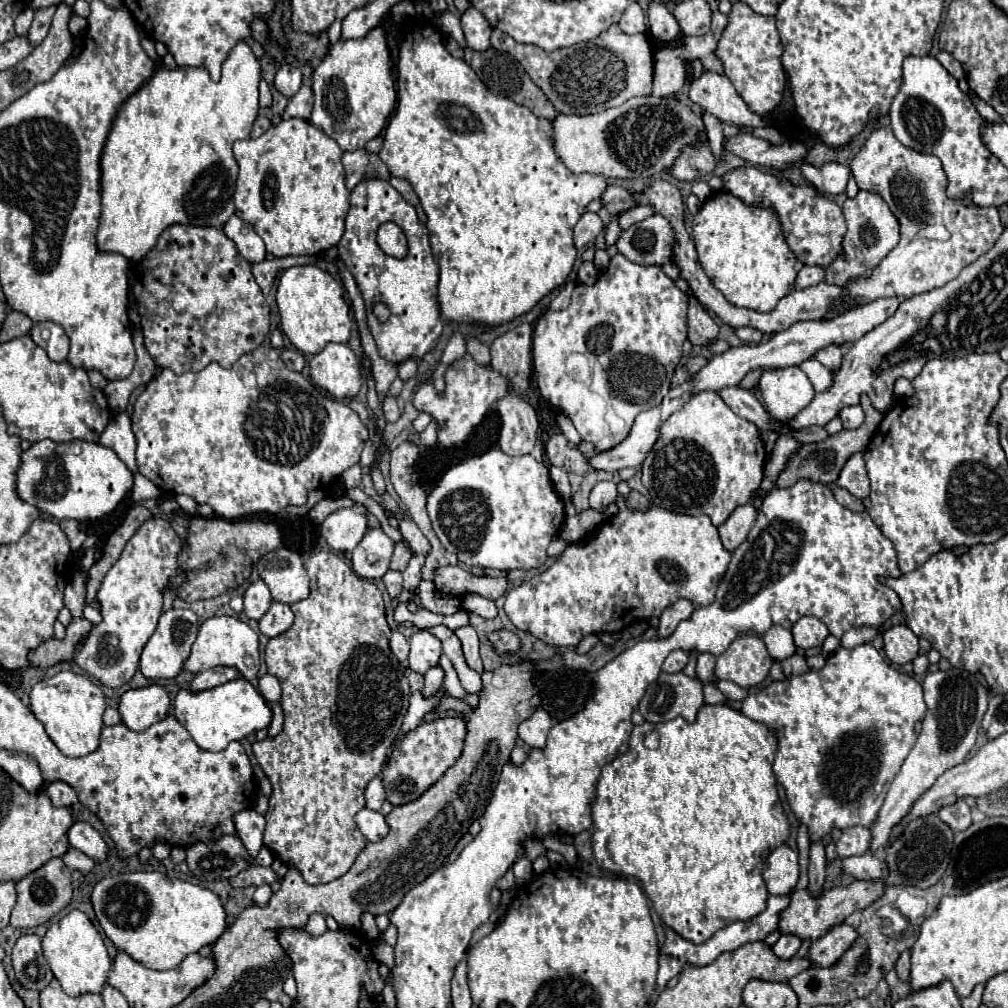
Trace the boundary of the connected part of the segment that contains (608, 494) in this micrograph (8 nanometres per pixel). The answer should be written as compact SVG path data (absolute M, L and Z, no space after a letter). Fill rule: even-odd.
M598 482L590 492L590 508L604 512L608 504L612 504L616 498L618 498L618 492L614 482Z

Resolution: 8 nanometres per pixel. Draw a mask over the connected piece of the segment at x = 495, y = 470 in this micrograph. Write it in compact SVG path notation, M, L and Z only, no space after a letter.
M498 446L484 454L468 456L466 460L450 466L428 492L428 514L432 528L442 546L456 554L468 568L494 568L494 570L532 570L540 568L546 560L546 548L558 534L564 522L564 502L554 492L546 464L536 462L532 456L508 456Z

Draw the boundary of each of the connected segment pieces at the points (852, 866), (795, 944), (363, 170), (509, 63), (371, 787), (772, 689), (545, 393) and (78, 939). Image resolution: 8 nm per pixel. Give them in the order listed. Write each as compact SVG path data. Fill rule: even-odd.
M866 852L862 856L842 858L840 862L842 862L842 870L858 880L876 880L876 878L886 878L886 874L888 874L886 864L870 852Z
M784 934L784 936L780 936L780 940L772 946L772 950L774 950L774 954L776 954L778 958L788 960L788 958L792 958L792 956L798 952L800 944L802 944L802 940L800 940L798 936L794 936L794 934Z
M354 150L342 154L342 166L346 174L346 186L354 188L366 176L378 176L382 180L390 178L386 164L378 158L378 154L370 154L368 150Z
M466 48L464 50L464 60L470 64L470 68L476 72L476 76L480 76L480 80L484 82L484 86L492 94L506 96L506 98L514 100L516 104L526 106L538 118L546 118L546 120L554 120L556 118L558 112L554 110L554 106L546 100L546 96L540 92L540 88L530 80L530 76L524 72L524 68L520 68L520 64L516 64L516 60L512 60L510 54L498 52L494 48L488 48L486 52L476 52L476 50Z
M376 776L368 782L366 790L364 790L364 798L366 798L366 806L370 810L380 810L380 806L384 804L386 800L386 792L384 792L384 786L382 786L382 780Z
M860 644L852 650L846 648L838 648L832 656L826 658L824 668L820 670L810 670L806 674L798 674L792 676L788 680L782 682L772 682L766 688L762 688L756 694L750 694L744 702L742 702L742 712L756 720L756 722L764 722L770 730L776 732L778 738L778 752L776 752L776 760L774 760L774 774L776 780L784 786L786 796L788 796L788 804L794 812L794 816L808 826L808 834L810 834L810 842L820 842L826 834L832 832L832 828L850 828L850 826L870 826L876 820L876 814L886 798L886 792L894 780L894 776L898 774L904 758L908 756L908 752L912 750L912 746L916 744L916 722L920 722L924 718L926 712L926 704L924 704L924 690L922 684L916 682L912 676L908 676L906 672L900 672L896 668L892 668L890 664L886 664L886 660L880 656L880 652L872 646L872 644Z
M616 254L608 270L594 284L576 284L566 310L548 310L536 322L532 360L540 394L570 416L582 440L594 444L594 452L604 452L620 444L628 436L634 418L658 406L668 394L676 362L682 356L682 344L688 338L686 310L688 296L658 266L640 266Z
M70 910L62 920L52 922L42 938L42 952L50 962L50 968L68 996L82 996L88 992L100 994L110 974L110 956L104 940L90 918L80 910Z

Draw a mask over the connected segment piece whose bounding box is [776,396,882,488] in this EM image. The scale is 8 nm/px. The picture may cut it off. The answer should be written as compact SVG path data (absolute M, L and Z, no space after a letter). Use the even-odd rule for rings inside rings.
M862 396L862 408L864 408L864 412L866 412L866 418L864 418L864 424L862 424L860 428L856 428L856 430L840 430L838 434L832 434L832 436L828 436L826 440L822 440L822 442L818 442L818 444L814 442L814 444L804 444L802 448L798 448L798 450L790 456L786 468L778 474L776 486L778 486L778 488L788 488L788 486L792 486L798 478L806 478L806 480L820 482L820 484L834 484L836 478L838 478L838 474L840 474L840 470L842 470L844 464L848 462L848 458L850 458L852 454L856 454L856 452L862 452L862 450L868 446L868 442L870 442L874 430L878 428L880 420L882 420L882 414L876 412L876 408L872 408L872 402L870 402L868 396Z

